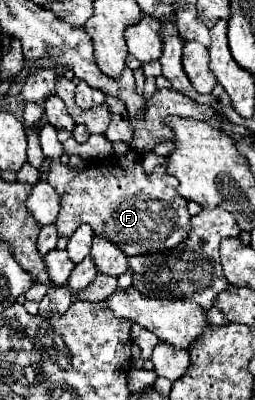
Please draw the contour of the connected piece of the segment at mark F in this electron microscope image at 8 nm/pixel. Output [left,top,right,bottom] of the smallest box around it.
[46,149,190,257]

